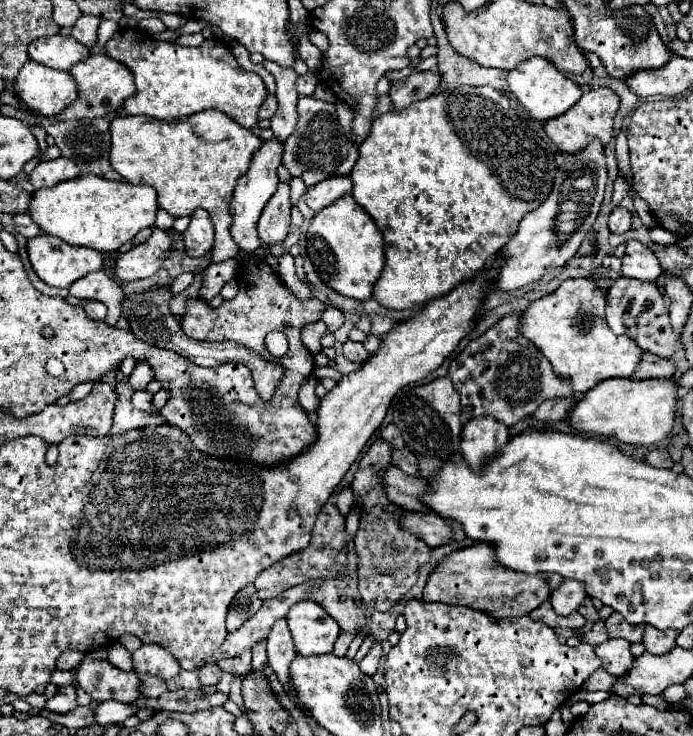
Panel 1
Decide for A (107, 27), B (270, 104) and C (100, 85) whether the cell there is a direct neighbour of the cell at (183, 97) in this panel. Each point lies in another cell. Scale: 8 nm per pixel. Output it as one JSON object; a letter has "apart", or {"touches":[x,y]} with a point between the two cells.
{"A":{"touches":[110,38]},"B":{"touches":[260,106]},"C":{"touches":[130,72]}}

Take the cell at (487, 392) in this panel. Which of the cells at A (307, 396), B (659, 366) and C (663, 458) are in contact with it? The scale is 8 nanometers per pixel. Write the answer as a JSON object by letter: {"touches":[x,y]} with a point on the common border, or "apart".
{"A":"apart","B":"apart","C":"apart"}

